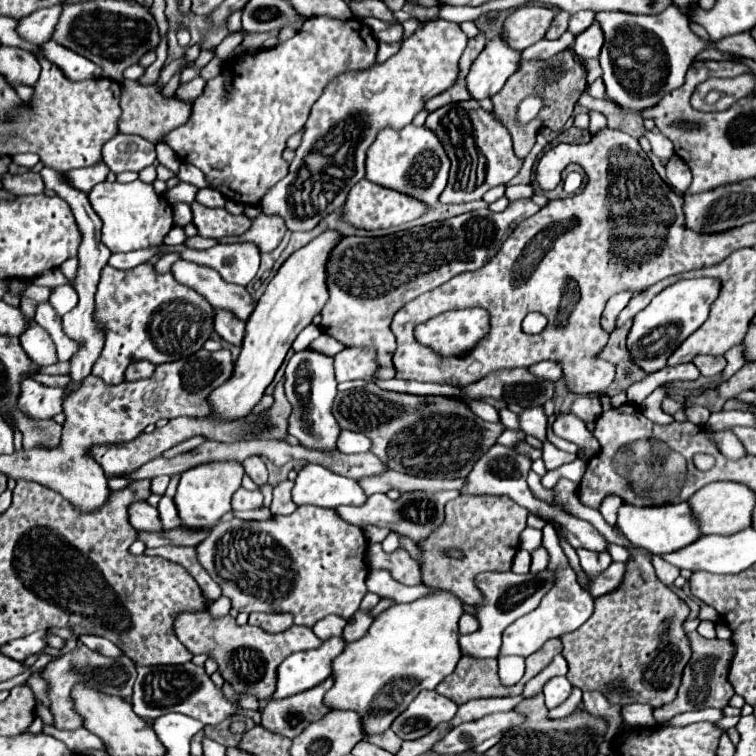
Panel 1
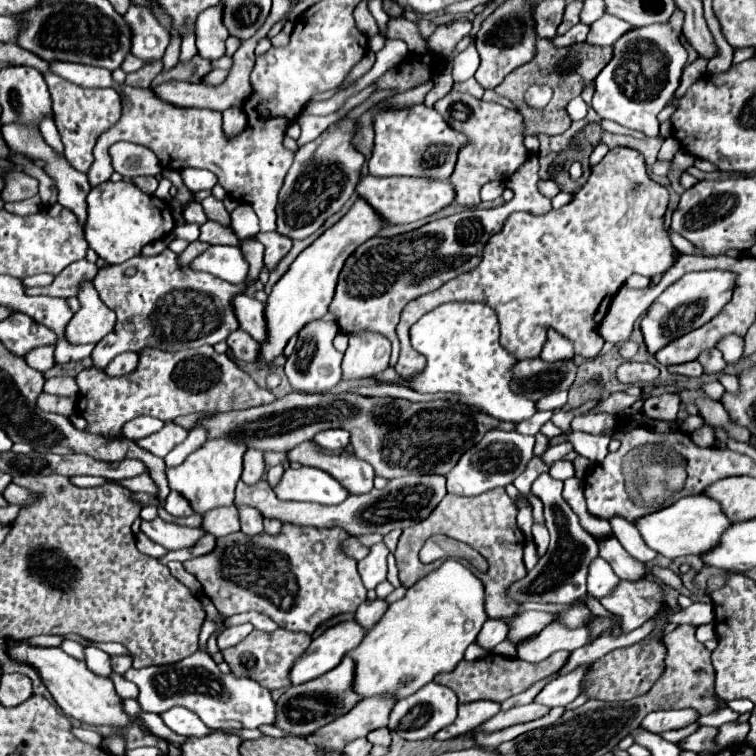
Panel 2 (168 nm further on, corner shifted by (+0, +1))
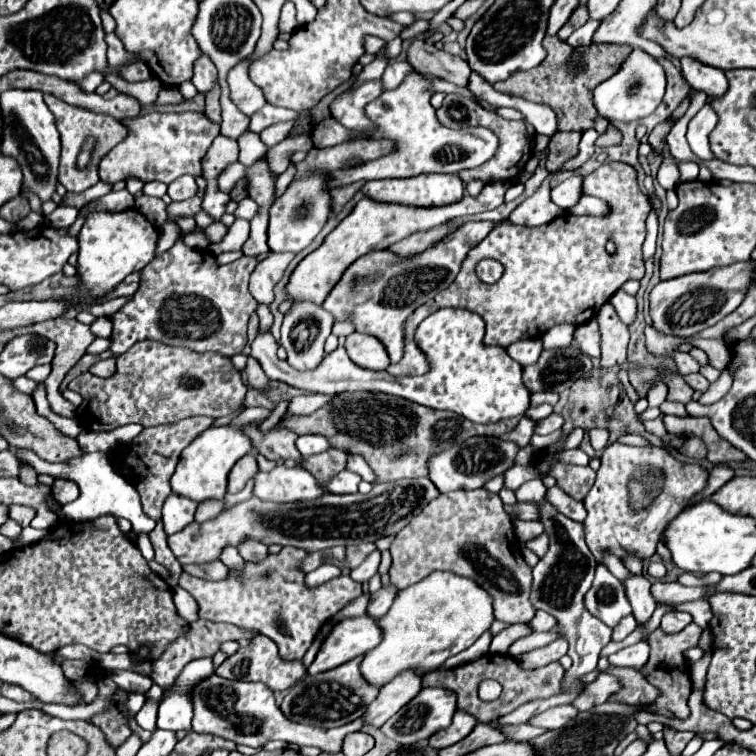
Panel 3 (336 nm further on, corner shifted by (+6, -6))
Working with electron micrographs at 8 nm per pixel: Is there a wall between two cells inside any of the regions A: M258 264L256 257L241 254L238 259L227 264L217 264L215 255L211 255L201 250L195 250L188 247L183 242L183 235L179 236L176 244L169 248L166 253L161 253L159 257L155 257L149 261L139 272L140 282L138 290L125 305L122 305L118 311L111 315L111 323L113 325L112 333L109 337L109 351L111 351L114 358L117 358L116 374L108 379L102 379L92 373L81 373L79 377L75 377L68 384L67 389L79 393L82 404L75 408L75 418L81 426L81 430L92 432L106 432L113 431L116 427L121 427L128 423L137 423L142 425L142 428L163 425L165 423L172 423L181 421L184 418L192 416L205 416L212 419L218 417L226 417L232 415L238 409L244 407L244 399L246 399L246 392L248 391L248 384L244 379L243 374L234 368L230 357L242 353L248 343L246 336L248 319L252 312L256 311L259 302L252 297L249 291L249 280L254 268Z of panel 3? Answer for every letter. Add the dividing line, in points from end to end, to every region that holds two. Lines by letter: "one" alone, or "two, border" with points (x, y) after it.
A: two, border (116, 357), (134, 342), (151, 339), (199, 352), (216, 352), (229, 358)

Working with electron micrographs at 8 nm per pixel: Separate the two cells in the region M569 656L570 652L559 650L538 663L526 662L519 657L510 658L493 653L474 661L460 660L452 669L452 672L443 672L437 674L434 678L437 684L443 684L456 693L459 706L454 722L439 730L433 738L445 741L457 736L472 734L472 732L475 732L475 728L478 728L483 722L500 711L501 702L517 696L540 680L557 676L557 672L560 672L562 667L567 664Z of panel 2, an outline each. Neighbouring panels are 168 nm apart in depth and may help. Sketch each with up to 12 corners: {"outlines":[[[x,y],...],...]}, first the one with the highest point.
{"outlines":[[[570,652],[530,663],[489,653],[434,681],[459,704],[501,703],[557,676]],[[488,700],[459,704],[433,738],[468,736],[499,711]]]}

